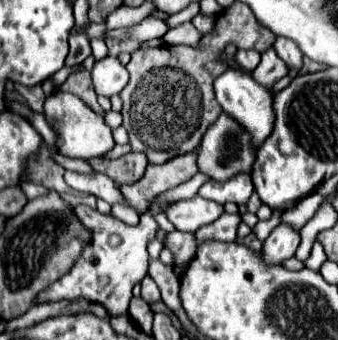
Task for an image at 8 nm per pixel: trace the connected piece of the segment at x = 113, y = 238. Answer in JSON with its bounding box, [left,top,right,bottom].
[36,205,168,317]

